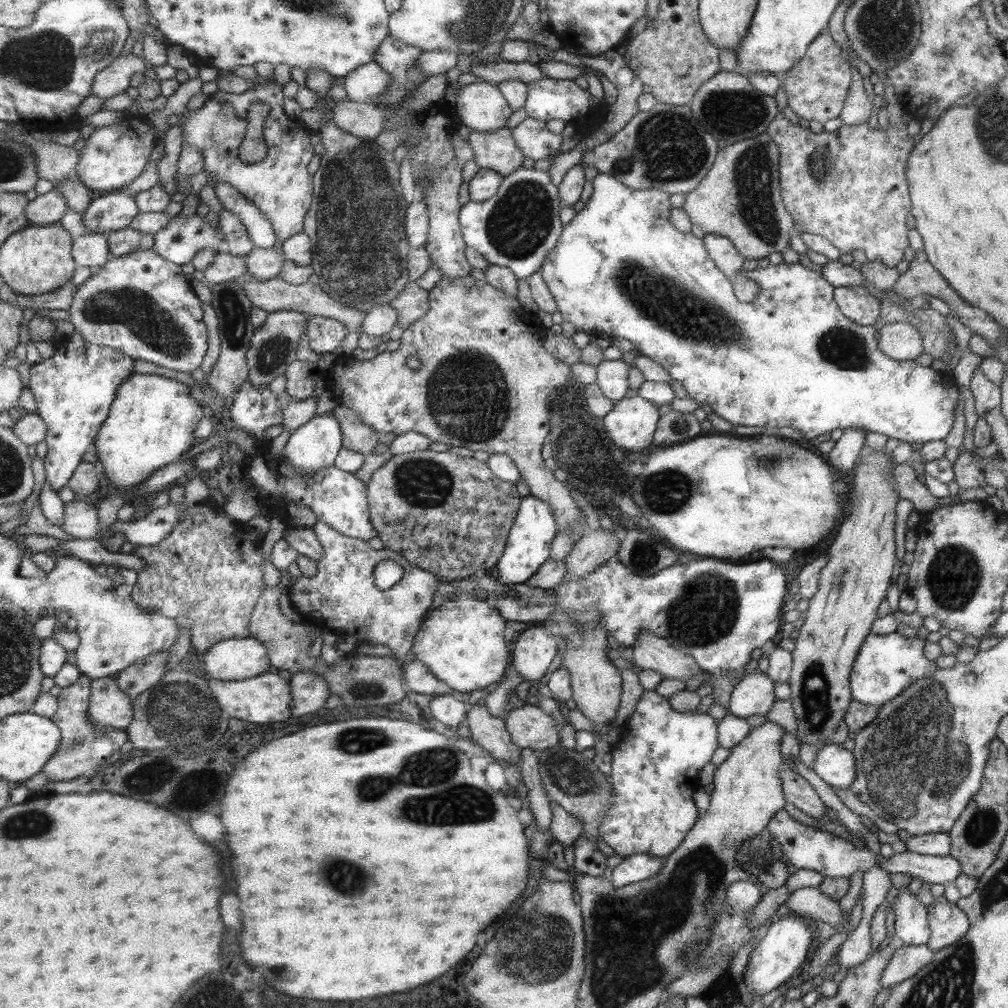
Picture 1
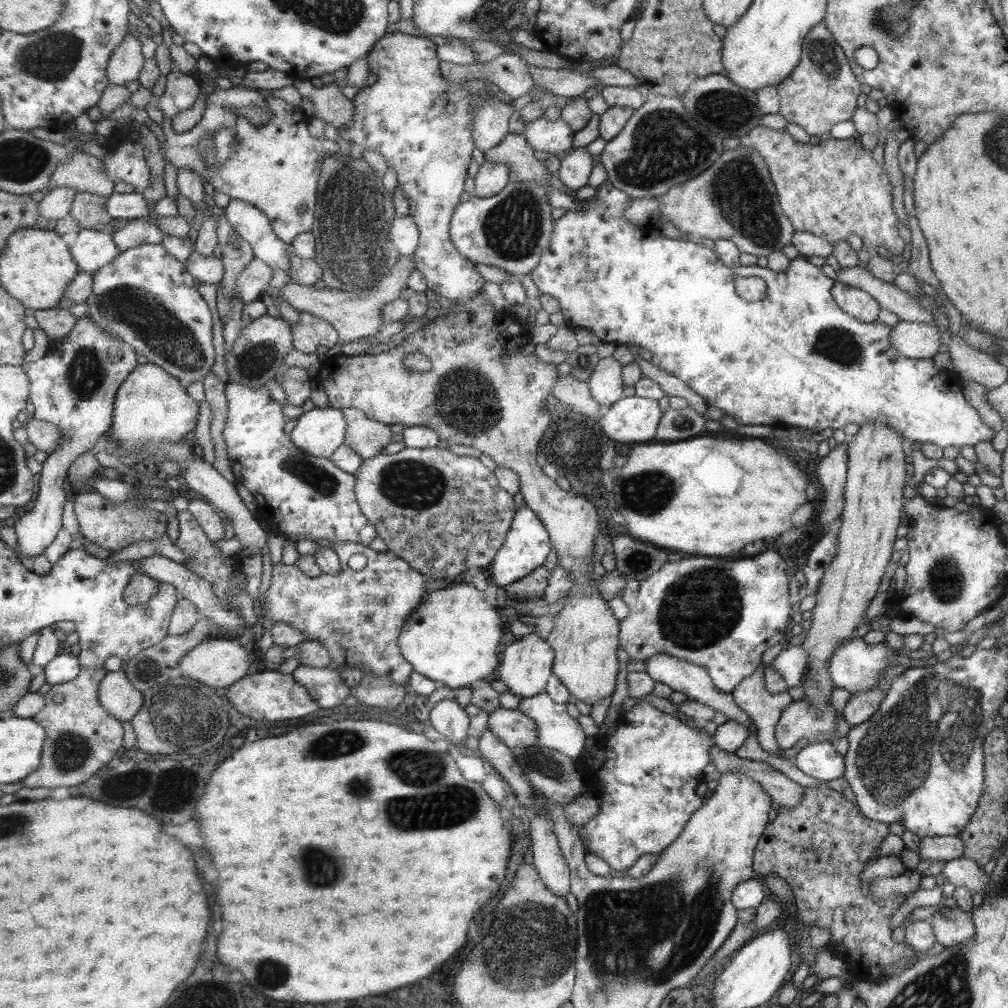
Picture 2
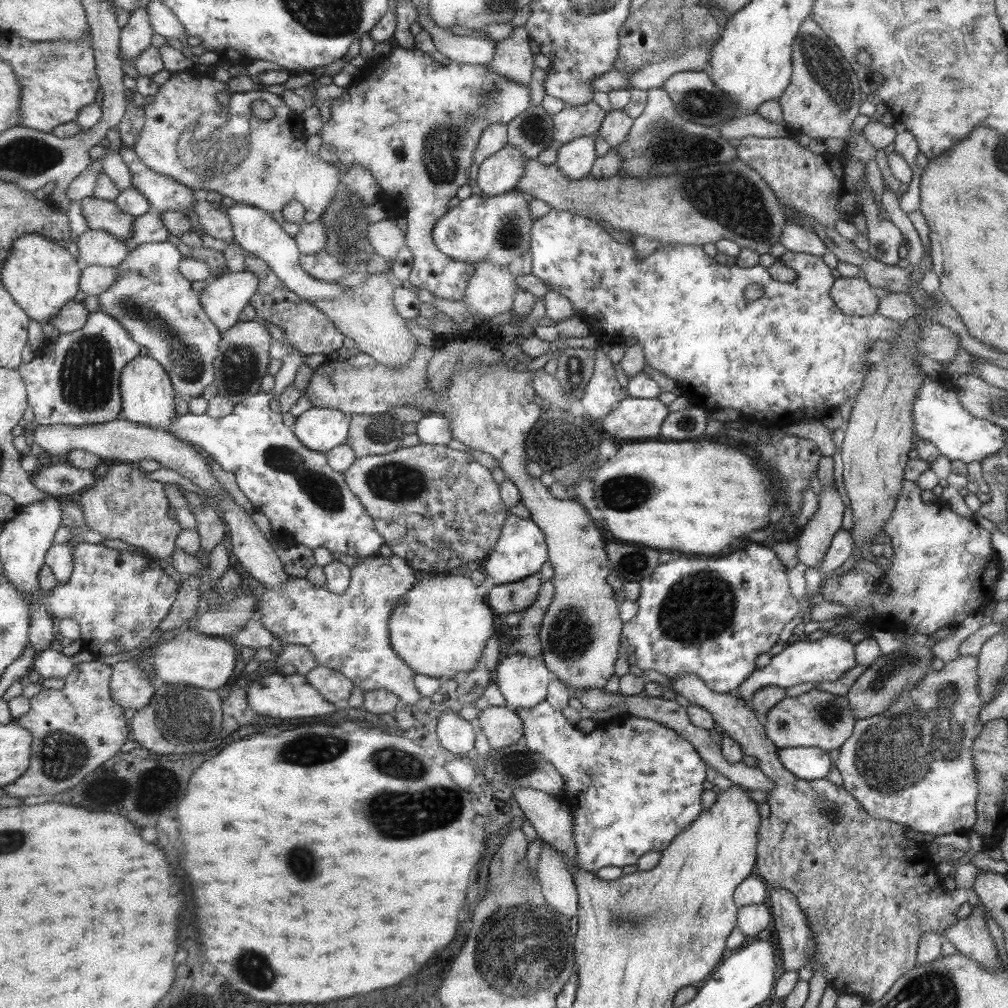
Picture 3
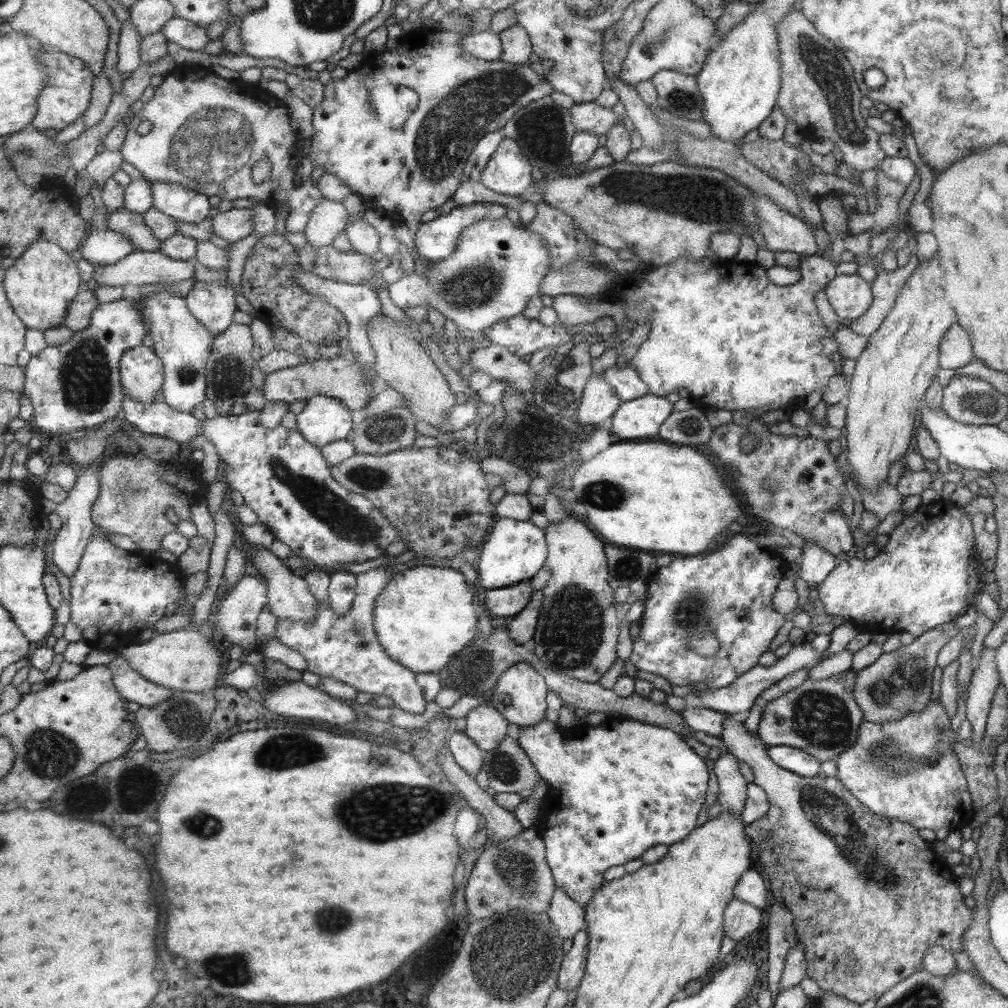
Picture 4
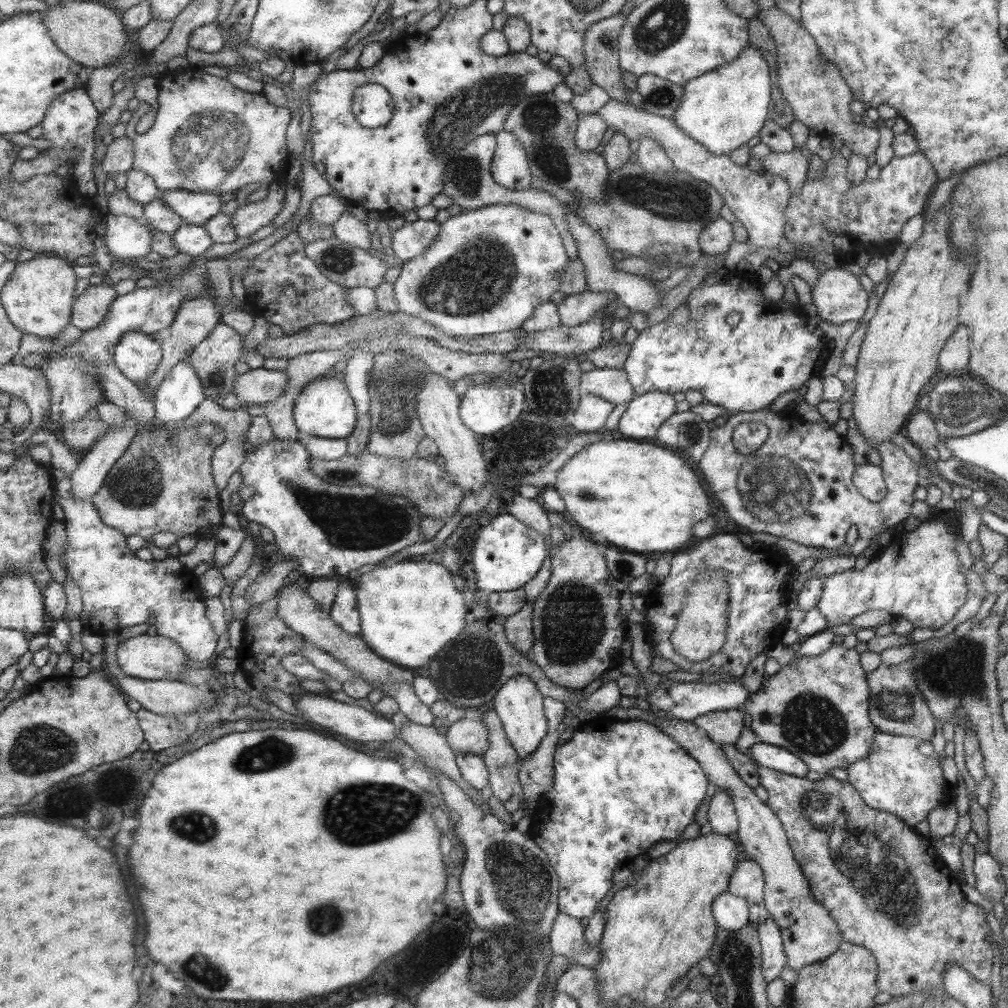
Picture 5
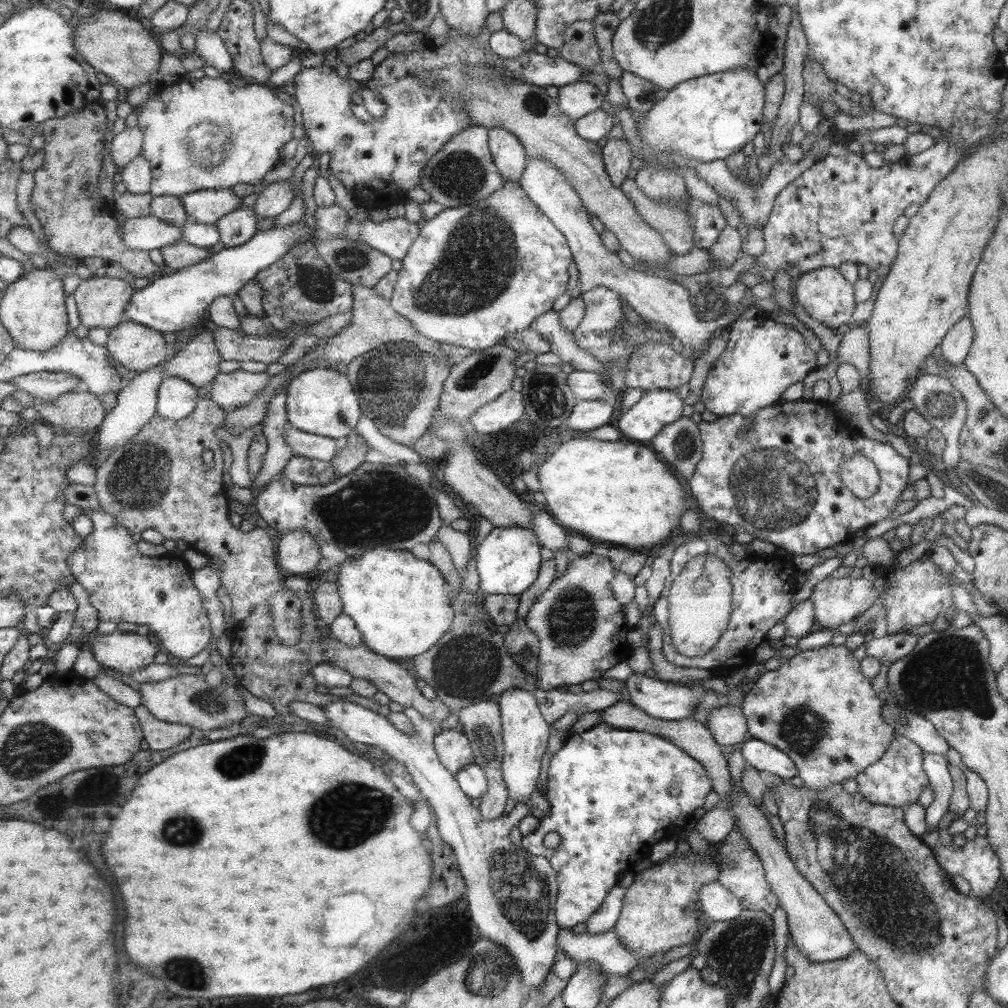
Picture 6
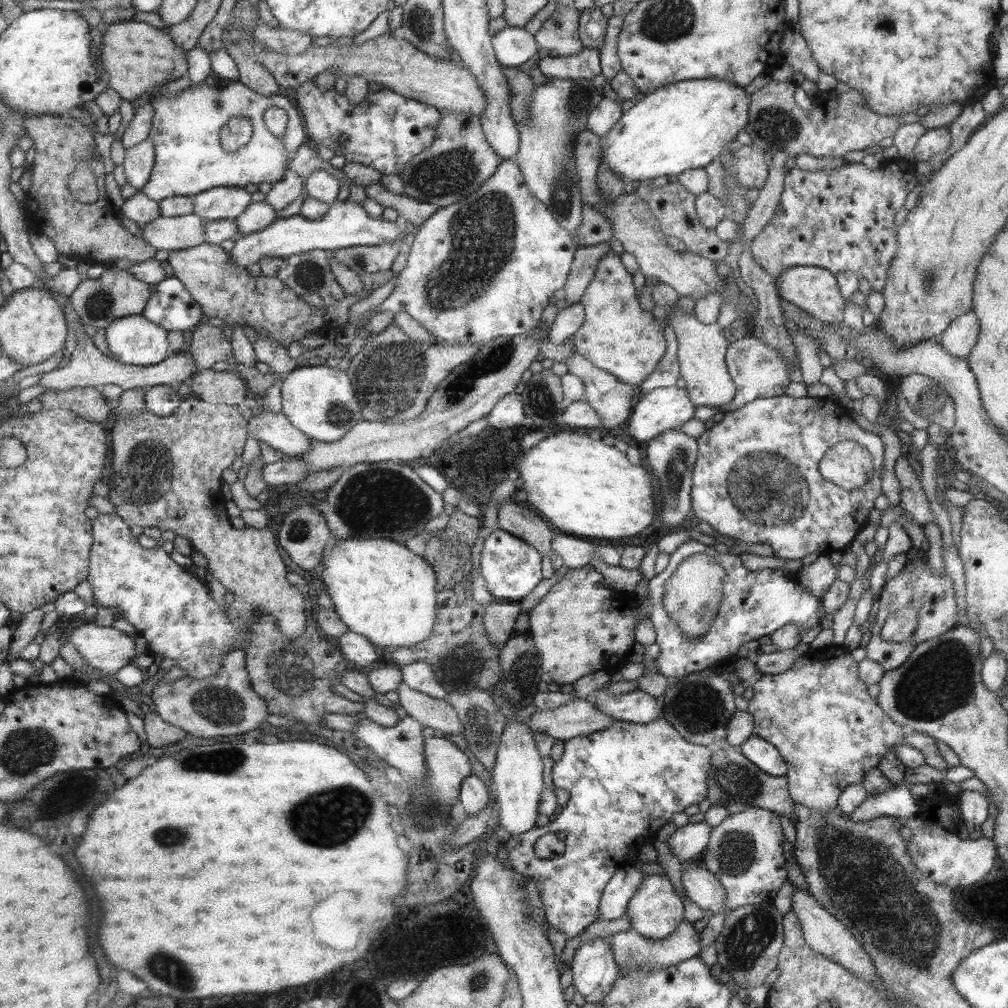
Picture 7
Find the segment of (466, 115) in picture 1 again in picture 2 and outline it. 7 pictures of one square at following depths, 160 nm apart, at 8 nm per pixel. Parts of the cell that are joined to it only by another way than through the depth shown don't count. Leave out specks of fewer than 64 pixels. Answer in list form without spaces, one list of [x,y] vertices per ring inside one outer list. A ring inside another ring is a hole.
[[[527,94],[519,99],[513,99],[511,104],[505,104],[501,100],[488,100],[483,106],[479,106],[473,112],[472,138],[476,140],[476,148],[481,154],[473,154],[473,160],[480,165],[489,150],[500,145],[508,134],[507,125],[509,117],[515,111],[519,111],[529,103]]]

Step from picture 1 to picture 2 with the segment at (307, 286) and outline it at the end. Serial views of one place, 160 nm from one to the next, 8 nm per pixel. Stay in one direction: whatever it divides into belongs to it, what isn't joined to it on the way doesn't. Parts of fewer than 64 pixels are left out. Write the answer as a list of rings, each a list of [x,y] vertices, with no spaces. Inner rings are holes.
[[[400,255],[396,264],[373,288],[367,292],[364,290],[361,294],[356,292],[345,292],[335,290],[334,288],[315,288],[313,285],[303,286],[297,283],[289,282],[284,287],[266,286],[263,293],[274,299],[278,304],[282,300],[287,302],[291,308],[297,312],[305,312],[326,320],[338,334],[339,344],[359,340],[364,336],[371,336],[379,331],[379,326],[383,323],[381,310],[385,303],[398,298],[400,291],[407,288],[407,277],[414,268],[414,258],[412,255]]]

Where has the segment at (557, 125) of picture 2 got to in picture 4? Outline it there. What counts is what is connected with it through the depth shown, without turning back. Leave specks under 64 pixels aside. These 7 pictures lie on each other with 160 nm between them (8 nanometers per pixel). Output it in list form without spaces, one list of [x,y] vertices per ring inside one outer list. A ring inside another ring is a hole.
[[[593,101],[575,103],[568,110],[576,132],[589,131],[593,135],[605,135],[614,123],[622,122],[611,109],[597,106]]]

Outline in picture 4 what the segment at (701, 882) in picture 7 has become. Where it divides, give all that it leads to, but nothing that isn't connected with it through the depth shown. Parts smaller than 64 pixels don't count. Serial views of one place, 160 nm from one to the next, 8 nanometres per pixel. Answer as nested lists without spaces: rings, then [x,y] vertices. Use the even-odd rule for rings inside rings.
[[[733,898],[724,910],[725,934],[734,942],[749,937],[760,927],[762,919],[762,912],[758,908]]]

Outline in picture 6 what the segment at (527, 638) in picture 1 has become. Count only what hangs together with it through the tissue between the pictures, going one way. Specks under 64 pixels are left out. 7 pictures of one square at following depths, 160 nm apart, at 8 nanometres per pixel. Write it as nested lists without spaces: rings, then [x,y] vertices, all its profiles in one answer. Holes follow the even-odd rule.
[[[513,688],[502,693],[496,702],[500,712],[504,753],[502,756],[502,775],[508,790],[509,798],[517,803],[527,802],[529,796],[535,792],[537,774],[541,756],[547,750],[547,734],[551,726],[545,722],[540,713],[536,697],[529,691]]]

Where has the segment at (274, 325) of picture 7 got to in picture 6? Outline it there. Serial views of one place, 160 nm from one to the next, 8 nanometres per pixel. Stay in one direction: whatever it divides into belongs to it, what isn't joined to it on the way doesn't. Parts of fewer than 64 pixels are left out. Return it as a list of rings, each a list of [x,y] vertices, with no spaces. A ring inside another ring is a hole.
[[[185,239],[164,246],[160,252],[164,258],[165,274],[173,274],[177,269],[196,265],[211,255],[209,248],[191,246]]]

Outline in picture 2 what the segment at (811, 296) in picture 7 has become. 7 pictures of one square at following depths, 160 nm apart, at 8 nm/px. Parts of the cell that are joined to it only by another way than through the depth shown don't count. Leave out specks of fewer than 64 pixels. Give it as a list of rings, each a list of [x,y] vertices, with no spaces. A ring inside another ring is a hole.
[[[835,282],[831,288],[832,297],[836,305],[840,307],[845,314],[852,315],[861,323],[873,322],[877,320],[879,305],[865,290],[859,290],[857,287],[849,286],[845,283]]]

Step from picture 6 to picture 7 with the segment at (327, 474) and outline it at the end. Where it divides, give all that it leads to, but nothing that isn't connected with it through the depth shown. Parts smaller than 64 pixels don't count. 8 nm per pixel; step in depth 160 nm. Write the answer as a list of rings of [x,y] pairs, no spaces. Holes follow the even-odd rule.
[[[287,457],[264,464],[260,475],[267,486],[279,488],[281,485],[297,484],[308,474],[308,466],[299,457]]]

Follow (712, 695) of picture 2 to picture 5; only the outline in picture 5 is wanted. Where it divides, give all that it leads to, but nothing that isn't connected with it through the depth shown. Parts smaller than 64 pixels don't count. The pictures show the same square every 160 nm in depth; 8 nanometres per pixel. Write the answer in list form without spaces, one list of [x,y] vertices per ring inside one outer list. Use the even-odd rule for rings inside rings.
[[[756,764],[756,771],[758,785],[766,790],[767,805],[784,827],[788,845],[803,871],[812,898],[831,915],[839,927],[841,941],[865,947],[874,955],[876,986],[880,992],[898,997],[915,991],[931,991],[947,997],[942,986],[944,966],[949,963],[960,966],[979,982],[987,980],[993,952],[983,942],[989,930],[985,912],[963,898],[955,876],[937,876],[945,866],[931,844],[913,832],[914,828],[897,815],[867,806],[846,780],[838,781],[829,776],[825,781],[790,777],[760,764]]]

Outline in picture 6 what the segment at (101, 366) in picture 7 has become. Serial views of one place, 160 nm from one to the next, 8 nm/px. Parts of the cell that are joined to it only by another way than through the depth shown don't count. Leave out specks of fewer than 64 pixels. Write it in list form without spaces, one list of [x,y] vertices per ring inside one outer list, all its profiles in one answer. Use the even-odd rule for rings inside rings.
[[[205,330],[193,335],[171,361],[164,362],[166,377],[184,378],[193,386],[207,386],[216,378],[223,360],[217,351],[214,334]],[[38,372],[22,374],[8,381],[41,402],[54,402],[61,395],[71,394],[71,390],[82,380],[67,373]]]

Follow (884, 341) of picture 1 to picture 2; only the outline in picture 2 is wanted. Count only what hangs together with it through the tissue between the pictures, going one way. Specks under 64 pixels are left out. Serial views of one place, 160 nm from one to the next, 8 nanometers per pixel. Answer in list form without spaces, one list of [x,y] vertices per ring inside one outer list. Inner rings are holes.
[[[903,321],[892,326],[891,343],[897,355],[911,359],[931,359],[941,345],[939,330],[935,326]]]

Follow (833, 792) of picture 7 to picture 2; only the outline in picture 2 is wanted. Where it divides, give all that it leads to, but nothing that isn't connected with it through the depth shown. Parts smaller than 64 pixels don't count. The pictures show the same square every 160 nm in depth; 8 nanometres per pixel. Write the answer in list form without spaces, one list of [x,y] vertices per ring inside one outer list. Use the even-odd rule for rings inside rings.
[[[799,700],[792,701],[783,709],[774,728],[774,737],[780,750],[787,750],[801,738],[809,743],[815,735],[831,734],[835,729],[837,736],[847,737],[851,726],[841,714],[837,716],[829,703],[825,710],[820,710],[807,701]]]

